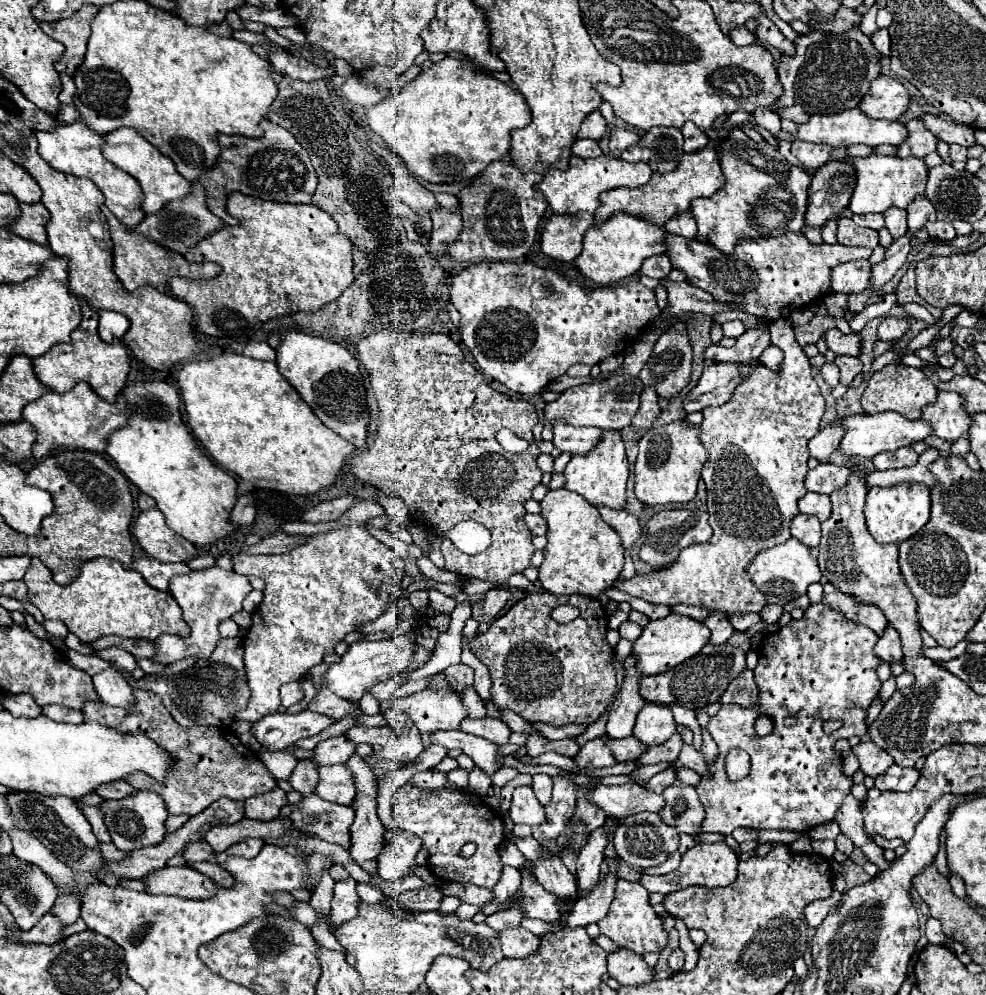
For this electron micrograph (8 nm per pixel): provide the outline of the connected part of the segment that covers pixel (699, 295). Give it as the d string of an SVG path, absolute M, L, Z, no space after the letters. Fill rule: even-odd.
M668 282L666 290L668 290L668 302L670 302L670 312L666 312L666 318L682 316L684 312L700 312L700 314L714 316L728 310L742 310L740 304L722 304L714 300L708 292L688 282L676 282L676 284Z

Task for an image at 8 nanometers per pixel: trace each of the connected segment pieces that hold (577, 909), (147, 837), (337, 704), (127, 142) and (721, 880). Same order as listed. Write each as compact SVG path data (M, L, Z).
M610 834L610 844L606 848L606 858L610 860L608 876L600 882L600 886L596 886L590 892L590 896L578 898L570 916L564 918L570 926L588 926L590 922L598 922L600 918L606 916L608 906L610 906L612 896L614 896L614 886L616 886L614 872L616 872L616 864L618 864L618 858L616 858L616 852L614 852L614 846L612 846L612 834Z
M138 790L122 800L104 800L98 808L104 812L104 822L110 830L112 842L122 852L132 852L136 848L160 844L160 840L164 840L164 834L166 834L164 822L168 818L168 810L162 796L156 792Z
M320 692L320 704L308 704L308 708L312 712L326 714L332 720L340 720L346 716L354 716L358 720L362 716L362 710L358 704L348 702L348 700L340 700L338 696L332 696L330 692Z
M120 128L116 132L110 132L106 138L106 144L102 148L102 154L120 170L128 172L130 176L134 176L144 192L144 202L142 202L142 210L144 214L156 214L160 212L168 202L172 200L182 200L188 196L188 192L192 192L192 182L186 180L182 174L178 174L176 166L172 164L172 160L168 160L164 154L160 154L152 144L148 144L148 140L144 140L136 130L132 128Z
M714 842L714 844L696 844L692 846L684 856L682 856L682 862L680 866L670 872L670 874L664 874L664 876L650 876L650 874L640 874L640 884L648 890L648 892L660 892L660 894L666 894L666 892L676 892L676 890L682 890L686 886L708 886L708 888L714 888L714 886L728 886L736 880L736 874L738 874L738 856L736 856L736 850L730 848L726 842Z

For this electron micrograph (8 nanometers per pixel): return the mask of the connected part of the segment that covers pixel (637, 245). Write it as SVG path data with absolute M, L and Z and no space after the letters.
M616 212L604 224L592 226L586 232L584 250L574 260L574 266L584 278L592 280L598 286L618 284L620 280L636 274L640 270L640 264L644 258L664 252L664 244L662 244L664 234L666 234L666 230L660 226L652 226L626 212Z

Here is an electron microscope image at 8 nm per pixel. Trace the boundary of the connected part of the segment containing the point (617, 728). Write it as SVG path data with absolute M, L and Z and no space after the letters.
M626 658L626 678L620 692L610 706L610 718L606 722L606 734L610 738L626 738L632 736L634 720L640 708L646 704L642 696L638 696L638 680L640 674L636 672L632 658Z

